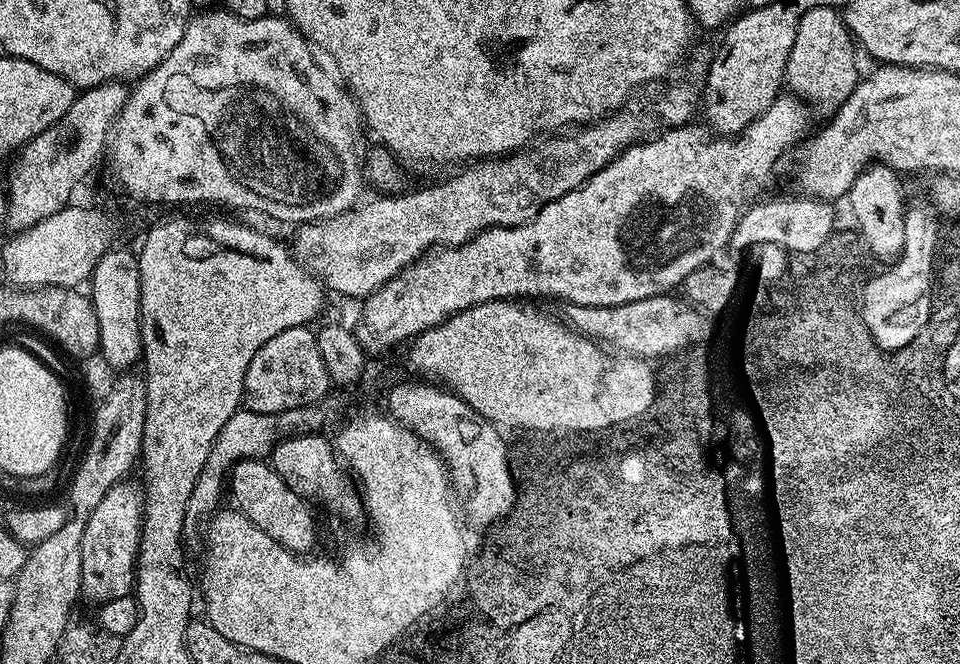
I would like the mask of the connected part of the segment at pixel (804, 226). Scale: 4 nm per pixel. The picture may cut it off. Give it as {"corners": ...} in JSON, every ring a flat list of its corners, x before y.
{"corners":[[795,194,796,196,776,196,757,208,749,207,741,217,739,226,732,235,731,247,747,253,762,243,779,243,781,247,793,252,811,252,816,254,823,248,828,237,833,235,832,208,827,200,818,200,814,196]]}

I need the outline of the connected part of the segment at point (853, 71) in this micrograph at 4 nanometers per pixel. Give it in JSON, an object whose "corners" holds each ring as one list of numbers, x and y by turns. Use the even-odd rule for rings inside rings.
{"corners":[[814,6,801,12,798,22,798,34,794,34,794,46,790,50,790,58,786,62,784,79,787,87,809,109,818,111,824,118,836,115,837,110,850,98,857,84,862,79,862,71,856,65,858,45,852,39,851,32,844,25,843,15,830,6]]}

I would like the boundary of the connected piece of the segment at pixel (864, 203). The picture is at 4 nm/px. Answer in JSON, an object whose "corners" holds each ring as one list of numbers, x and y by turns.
{"corners":[[873,162,858,174,854,186,848,191,846,203,852,207,852,216,864,235,867,251,882,261,888,262,902,253,905,238,903,222,906,209,904,192,900,189,901,177,886,164]]}

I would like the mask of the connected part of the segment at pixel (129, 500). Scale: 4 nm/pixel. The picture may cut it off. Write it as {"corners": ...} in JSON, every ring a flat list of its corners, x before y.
{"corners":[[128,483,115,484,84,520,80,590,95,602,129,595,134,588,142,544,143,501,141,491,139,493,134,485]]}

